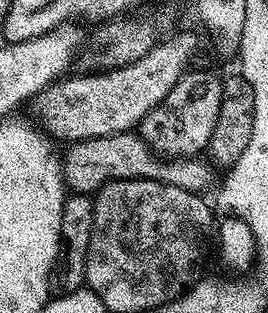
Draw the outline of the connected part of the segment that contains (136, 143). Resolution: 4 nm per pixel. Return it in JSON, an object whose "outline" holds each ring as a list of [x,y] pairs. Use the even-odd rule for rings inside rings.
{"outline":[[[136,131],[120,132],[94,140],[78,140],[68,145],[69,153],[63,156],[63,171],[68,187],[73,192],[93,194],[113,180],[157,180],[159,183],[177,186],[189,192],[204,193],[204,188],[213,180],[213,172],[197,156],[166,158],[153,151]]]}

